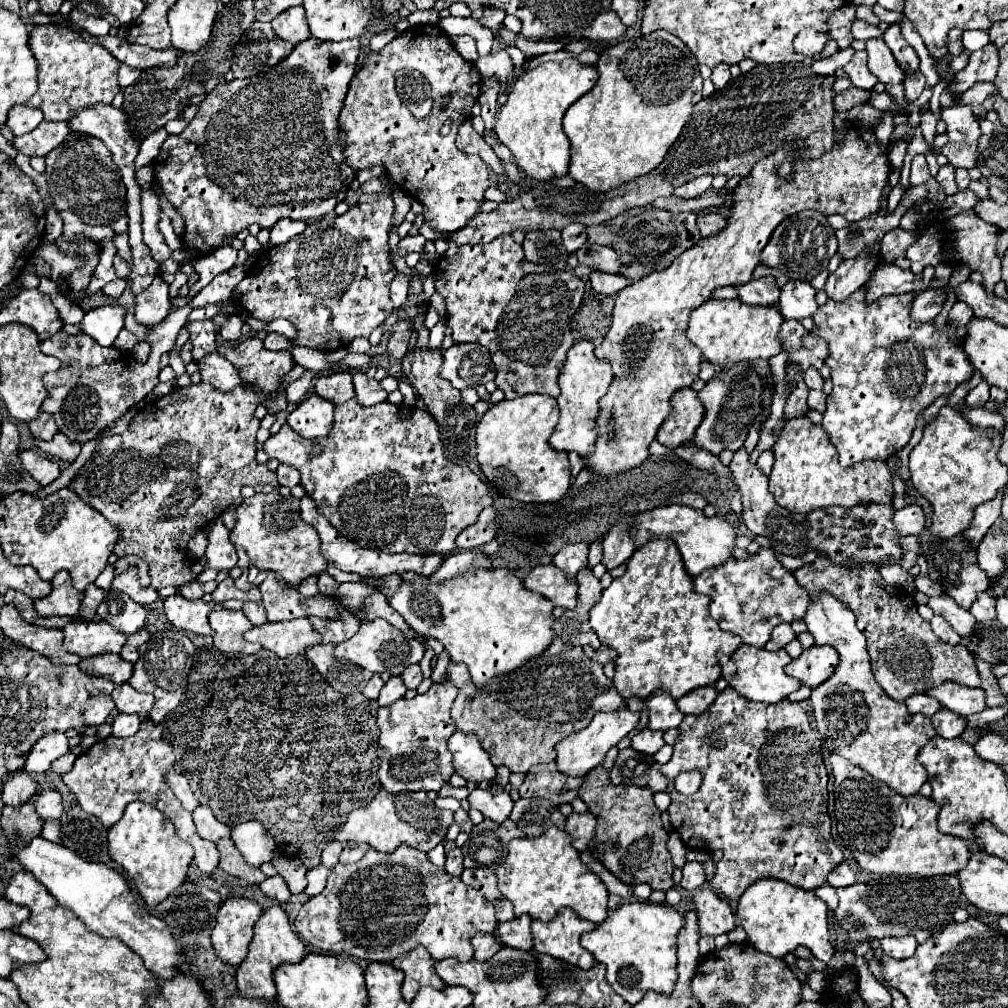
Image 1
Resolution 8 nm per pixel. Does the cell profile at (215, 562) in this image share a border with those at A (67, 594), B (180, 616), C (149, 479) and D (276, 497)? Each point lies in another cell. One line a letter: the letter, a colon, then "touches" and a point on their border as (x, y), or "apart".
A: apart
B: apart
C: touches (213, 520)
D: touches (231, 540)

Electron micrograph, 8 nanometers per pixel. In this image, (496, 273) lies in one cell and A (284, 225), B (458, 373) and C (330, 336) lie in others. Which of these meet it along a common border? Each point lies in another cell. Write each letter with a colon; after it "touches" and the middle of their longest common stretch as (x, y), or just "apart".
A: apart
B: touches (488, 352)
C: apart

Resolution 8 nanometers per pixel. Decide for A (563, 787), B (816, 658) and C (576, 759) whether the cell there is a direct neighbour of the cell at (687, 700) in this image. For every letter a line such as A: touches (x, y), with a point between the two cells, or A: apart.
A: apart
B: apart
C: apart

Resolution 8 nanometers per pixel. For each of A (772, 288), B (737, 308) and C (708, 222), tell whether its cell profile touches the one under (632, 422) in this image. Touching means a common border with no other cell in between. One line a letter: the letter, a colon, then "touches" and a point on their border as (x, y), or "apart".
A: touches (744, 283)
B: touches (687, 326)
C: touches (718, 233)

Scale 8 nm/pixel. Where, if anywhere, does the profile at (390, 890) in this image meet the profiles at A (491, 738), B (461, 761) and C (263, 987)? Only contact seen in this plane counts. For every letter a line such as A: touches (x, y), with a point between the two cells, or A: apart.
A: apart
B: apart
C: touches (299, 936)

